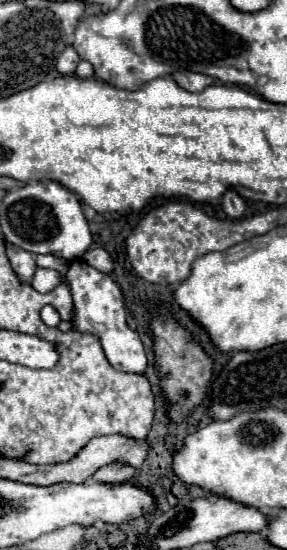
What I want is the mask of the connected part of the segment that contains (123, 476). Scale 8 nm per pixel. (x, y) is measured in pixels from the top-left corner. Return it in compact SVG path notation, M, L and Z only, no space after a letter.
M112 464L112 468L102 468L100 472L96 472L94 478L100 482L118 484L118 482L130 480L134 474L136 474L136 468L116 468L116 464Z

